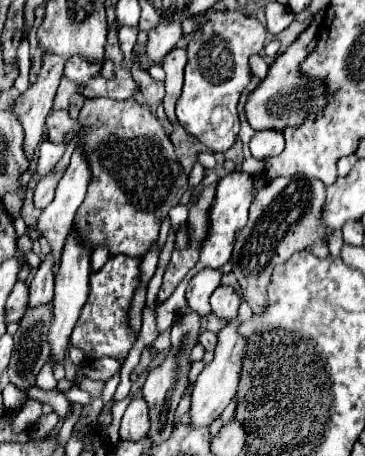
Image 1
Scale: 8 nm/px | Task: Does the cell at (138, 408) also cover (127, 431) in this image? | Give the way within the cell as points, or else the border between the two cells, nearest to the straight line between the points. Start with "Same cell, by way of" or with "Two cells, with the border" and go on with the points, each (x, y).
Same cell, by way of (126, 425)

